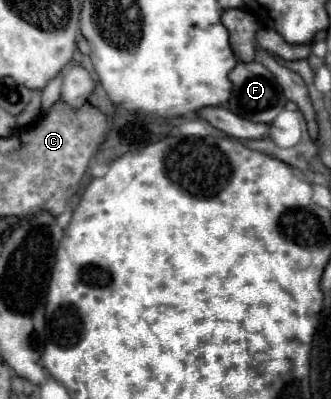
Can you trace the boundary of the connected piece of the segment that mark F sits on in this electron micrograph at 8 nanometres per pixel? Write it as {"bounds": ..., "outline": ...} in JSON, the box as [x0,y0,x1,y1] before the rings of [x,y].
{"bounds":[228,61,286,123],"outline":[[[240,61],[230,73],[230,81],[234,85],[234,93],[228,107],[236,115],[260,123],[272,123],[284,109],[286,99],[282,97],[276,79],[262,63]]]}

